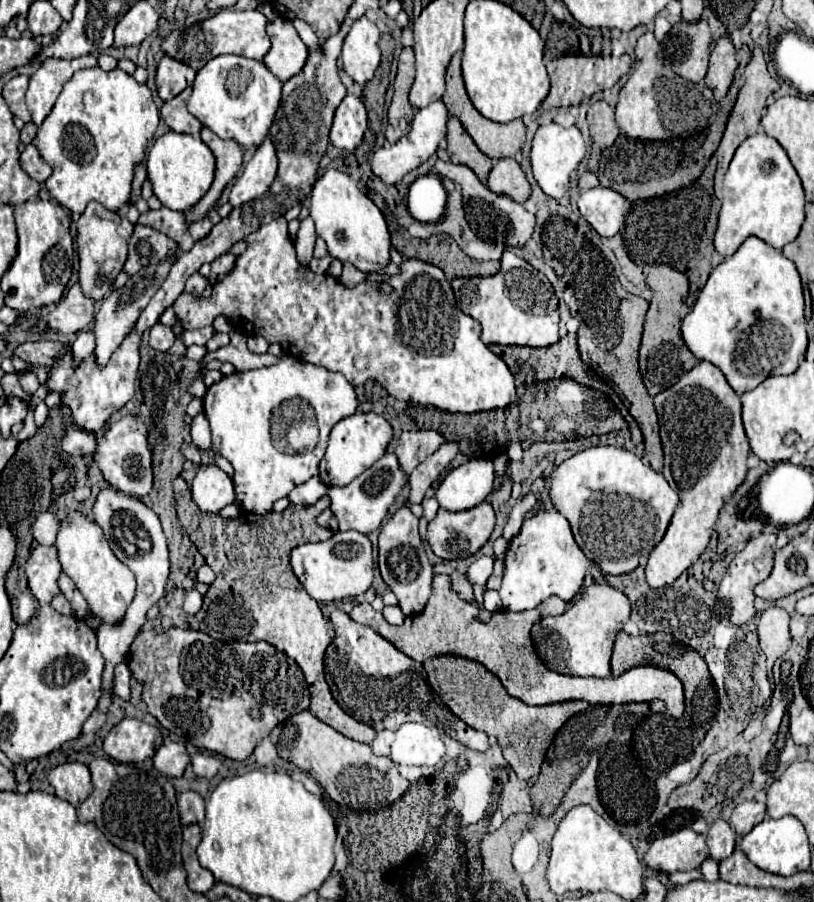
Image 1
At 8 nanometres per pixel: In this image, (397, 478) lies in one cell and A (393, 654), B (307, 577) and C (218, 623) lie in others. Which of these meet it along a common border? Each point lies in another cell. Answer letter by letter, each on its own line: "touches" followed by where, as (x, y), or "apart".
A: apart
B: touches (355, 530)
C: touches (330, 500)

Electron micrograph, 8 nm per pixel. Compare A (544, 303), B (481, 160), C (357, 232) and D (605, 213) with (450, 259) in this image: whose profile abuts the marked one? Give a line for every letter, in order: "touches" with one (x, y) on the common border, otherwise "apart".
A: touches (479, 275)
B: apart
C: touches (388, 230)
D: apart

